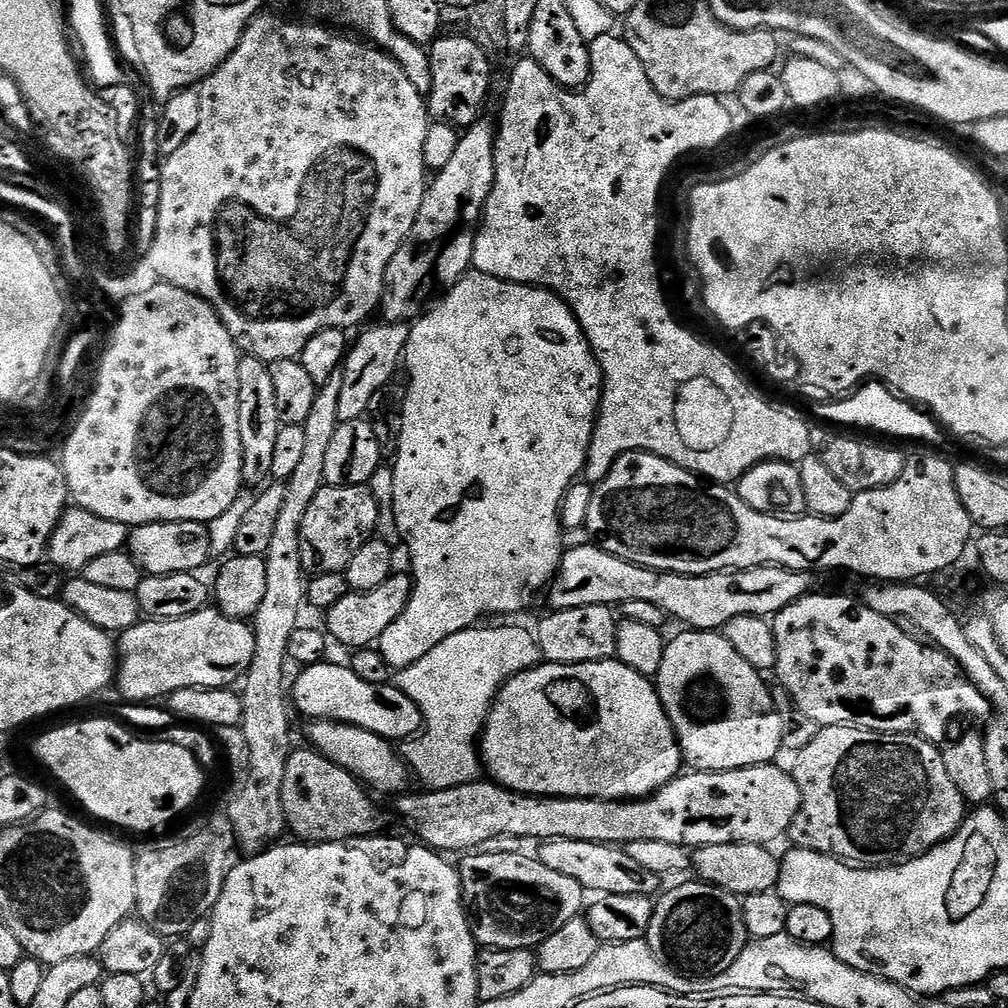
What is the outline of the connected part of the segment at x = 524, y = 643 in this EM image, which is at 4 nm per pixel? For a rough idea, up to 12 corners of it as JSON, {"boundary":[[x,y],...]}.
{"boundary":[[473,626],[394,683],[424,719],[402,744],[428,790],[479,781],[500,688],[541,659],[524,628]]}

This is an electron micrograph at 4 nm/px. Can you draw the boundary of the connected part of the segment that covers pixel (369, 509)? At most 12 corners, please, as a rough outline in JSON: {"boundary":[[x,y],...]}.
{"boundary":[[368,484],[325,486],[300,527],[302,566],[347,573],[373,539]]}

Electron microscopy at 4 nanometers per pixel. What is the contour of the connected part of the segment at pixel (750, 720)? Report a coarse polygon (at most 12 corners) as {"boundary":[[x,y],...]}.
{"boundary":[[719,631],[665,643],[656,692],[697,772],[771,764],[765,677]]}

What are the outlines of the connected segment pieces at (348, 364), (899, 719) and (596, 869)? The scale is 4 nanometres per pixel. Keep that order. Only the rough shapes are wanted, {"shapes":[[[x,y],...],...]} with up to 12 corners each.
{"shapes":[[[379,322],[351,341],[340,369],[341,424],[367,417],[397,375],[407,323]],[[848,596],[771,617],[774,676],[820,728],[945,743],[988,700]],[[546,840],[542,866],[585,893],[655,897],[662,878],[623,847]]]}

